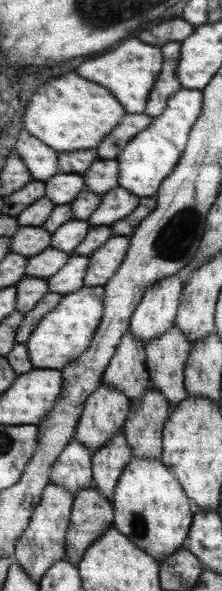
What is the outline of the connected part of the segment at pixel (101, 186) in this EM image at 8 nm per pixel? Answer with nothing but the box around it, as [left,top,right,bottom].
[79,159,119,195]

